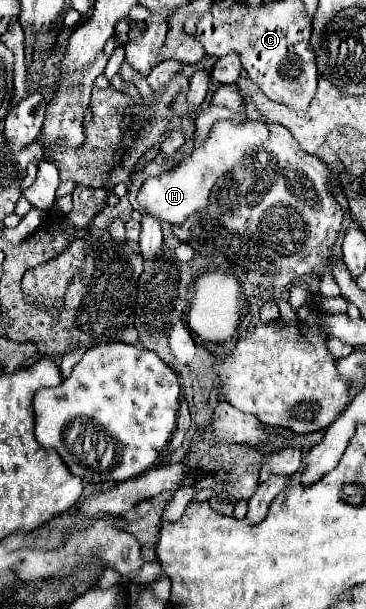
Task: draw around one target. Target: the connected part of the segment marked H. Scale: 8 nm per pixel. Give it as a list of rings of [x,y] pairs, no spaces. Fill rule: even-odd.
[[[232,120],[216,122],[210,130],[206,144],[202,144],[200,148],[194,148],[192,154],[172,170],[160,176],[146,178],[146,182],[138,192],[138,204],[144,208],[144,212],[168,224],[184,222],[190,214],[202,210],[208,204],[210,190],[218,180],[218,176],[222,176],[232,166],[238,166],[238,162],[246,154],[258,150],[262,142],[268,138],[266,134],[268,134],[268,124],[264,124],[262,120],[248,120],[244,124],[236,124]]]

